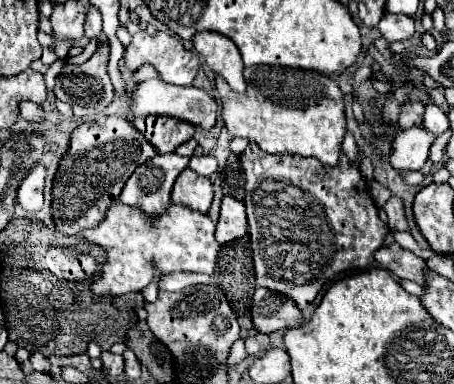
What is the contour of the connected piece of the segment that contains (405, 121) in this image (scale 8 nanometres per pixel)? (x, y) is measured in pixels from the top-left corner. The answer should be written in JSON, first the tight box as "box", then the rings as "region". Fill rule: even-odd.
{"box":[400,103,424,129],"region":[[[404,103],[400,109],[400,129],[410,129],[410,127],[420,127],[424,119],[424,105],[422,103]]]}

